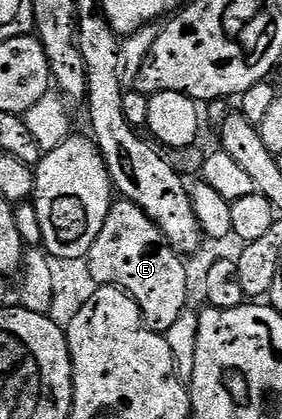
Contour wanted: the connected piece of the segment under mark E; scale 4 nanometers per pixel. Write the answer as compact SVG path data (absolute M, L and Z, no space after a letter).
M124 199L114 200L107 219L103 223L103 231L99 231L99 239L95 239L87 260L95 283L99 287L116 285L118 289L124 289L126 293L131 294L135 303L141 308L145 324L156 333L165 335L190 304L188 303L189 273L181 262L184 261L182 254L169 246L169 242L161 234L160 227L135 203Z

